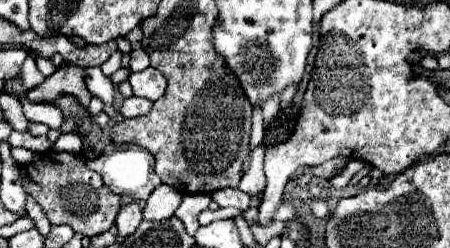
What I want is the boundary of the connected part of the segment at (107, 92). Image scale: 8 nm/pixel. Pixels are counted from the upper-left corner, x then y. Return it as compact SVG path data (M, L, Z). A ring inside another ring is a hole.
M98 67L84 69L84 81L86 81L86 87L92 95L100 97L104 103L114 101L114 85L110 83L110 79Z

